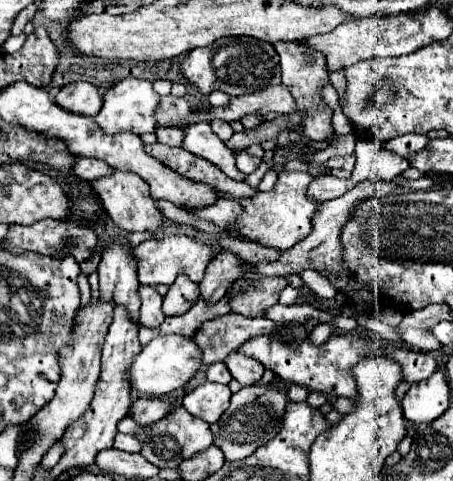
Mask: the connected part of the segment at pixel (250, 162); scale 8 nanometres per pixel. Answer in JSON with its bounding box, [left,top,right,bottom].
[236,152,262,174]

